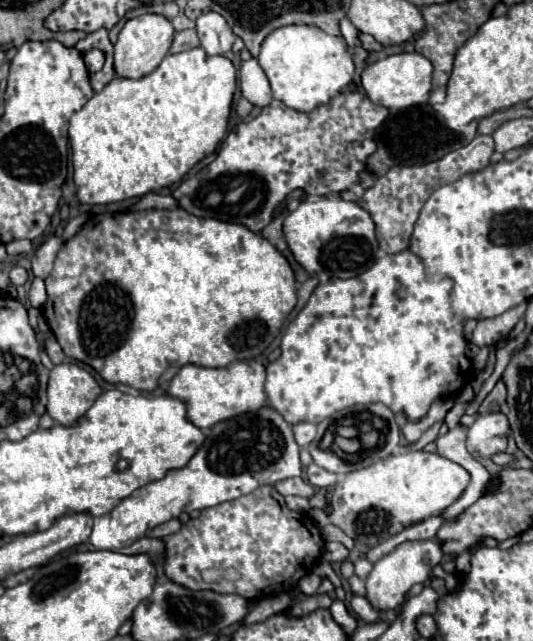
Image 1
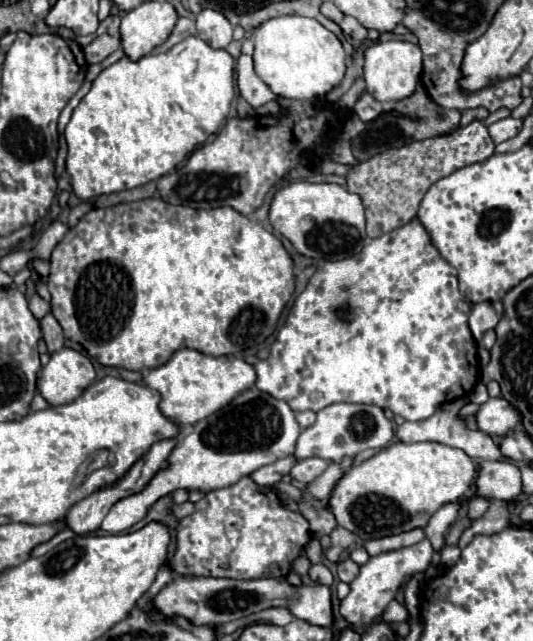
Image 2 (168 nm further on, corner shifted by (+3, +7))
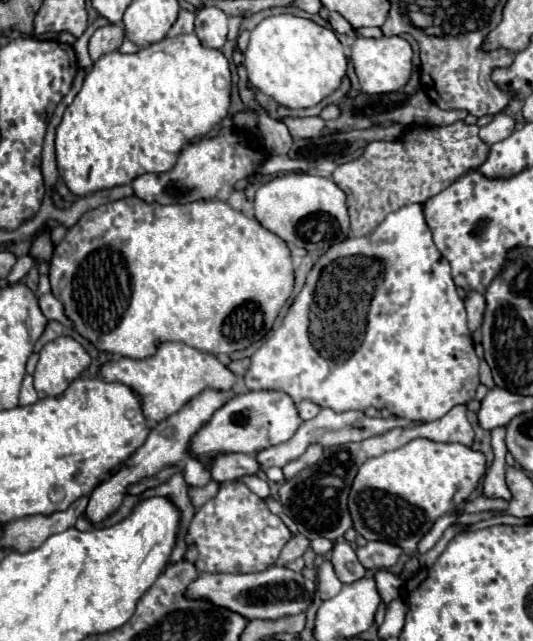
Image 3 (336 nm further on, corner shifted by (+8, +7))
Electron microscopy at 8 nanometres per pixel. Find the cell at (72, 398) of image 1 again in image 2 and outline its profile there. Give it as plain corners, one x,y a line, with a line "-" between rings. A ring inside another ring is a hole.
61,348
51,354
49,364
43,368
39,378
39,392
51,404
69,404
95,380
95,368
91,360
73,350

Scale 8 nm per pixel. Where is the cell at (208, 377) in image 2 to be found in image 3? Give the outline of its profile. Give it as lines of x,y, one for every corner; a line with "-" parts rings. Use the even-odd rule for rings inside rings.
164,342
158,346
154,356
148,356
144,360
132,360
132,358
120,358
118,362
110,360
102,366
102,378
106,382
122,382
130,388
134,388
142,396
142,410
148,422
160,422
168,418
170,414
178,412
192,396
204,392
206,388
214,390
232,390
238,382
238,376
230,372
214,354
200,352
192,346
180,344
180,342

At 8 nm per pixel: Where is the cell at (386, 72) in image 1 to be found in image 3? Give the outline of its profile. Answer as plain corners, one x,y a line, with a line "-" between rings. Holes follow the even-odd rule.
390,36
390,38
356,38
352,44
350,58
354,62
356,76
360,80
362,92
368,94
384,94
384,92
398,92
406,86
410,72
412,72
412,46
400,38
400,36

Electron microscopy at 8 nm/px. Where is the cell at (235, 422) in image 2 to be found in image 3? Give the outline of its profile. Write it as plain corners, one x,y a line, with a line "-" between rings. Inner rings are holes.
262,390
262,392
244,392
232,396
222,408
218,408
212,418
192,436
190,454
194,454
200,462
212,464
208,456
216,456
216,452
242,452
256,456
256,452
282,444
290,440
296,428
302,424
296,404
284,392

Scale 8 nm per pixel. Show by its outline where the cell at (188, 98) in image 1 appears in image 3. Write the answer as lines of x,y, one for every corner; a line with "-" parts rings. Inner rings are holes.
180,34
150,44
138,54
110,52
92,64
82,90
66,108
56,128
58,174
76,196
88,196
104,188
130,184
148,172
166,172
176,164
184,144
208,134
230,108
232,74
220,50
204,48
196,34

